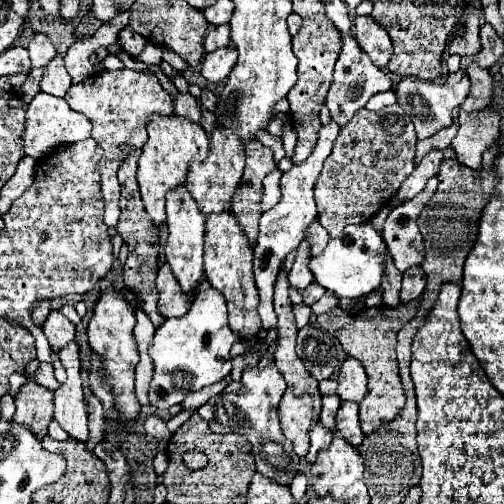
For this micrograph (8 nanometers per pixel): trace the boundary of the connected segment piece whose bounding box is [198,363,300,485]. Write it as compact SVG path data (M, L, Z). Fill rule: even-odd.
M272 363L268 367L246 367L240 383L242 387L238 391L220 393L212 397L206 405L198 409L198 413L210 423L210 429L214 433L244 435L252 445L256 471L266 477L274 477L282 485L290 485L290 481L300 469L300 457L294 453L290 441L282 435L282 429L278 425L278 403L284 395L286 381Z

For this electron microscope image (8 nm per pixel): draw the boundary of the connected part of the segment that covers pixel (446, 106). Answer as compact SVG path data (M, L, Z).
M464 77L462 81L448 85L444 81L420 81L420 79L402 79L394 85L394 93L398 97L398 105L404 109L404 113L412 119L416 127L418 139L428 139L442 127L452 125L452 111L462 105L470 89L470 79Z

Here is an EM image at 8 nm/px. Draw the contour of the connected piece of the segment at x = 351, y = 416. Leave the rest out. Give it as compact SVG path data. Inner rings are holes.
M342 403L342 407L336 413L336 427L344 435L344 439L358 447L362 441L362 431L360 431L360 421L358 421L358 405L356 403Z

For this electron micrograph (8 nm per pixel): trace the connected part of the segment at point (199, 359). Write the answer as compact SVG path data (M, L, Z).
M214 287L202 289L190 311L180 319L166 319L160 329L156 329L154 343L150 345L150 357L154 359L154 379L150 385L150 403L156 409L170 409L178 405L188 393L200 391L216 381L222 381L232 371L230 349L238 341L228 325L226 299Z

